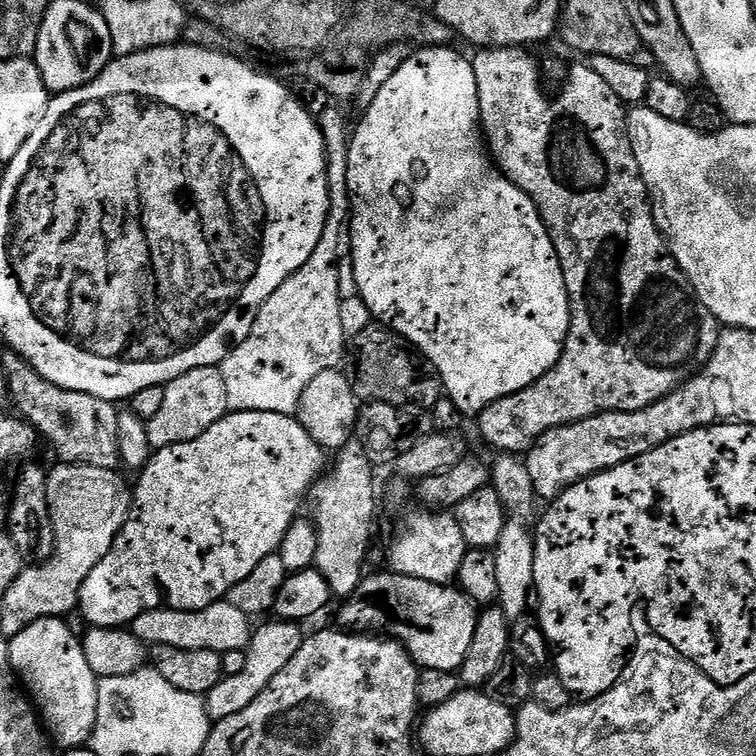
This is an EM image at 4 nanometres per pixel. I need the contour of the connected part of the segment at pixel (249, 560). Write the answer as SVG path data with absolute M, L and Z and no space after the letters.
M228 412L206 434L198 434L190 442L175 444L169 448L162 448L152 453L152 459L139 473L140 481L134 484L134 515L120 528L116 540L110 546L106 558L90 570L90 578L82 582L80 591L79 615L84 615L85 625L94 628L123 628L131 625L138 618L138 614L149 612L161 605L173 608L179 612L193 612L202 610L211 604L217 604L225 599L232 587L238 586L252 570L268 555L275 553L284 541L286 530L297 519L300 503L305 503L310 489L316 483L318 477L325 471L325 449L319 448L306 434L306 430L300 425L295 415L283 416L273 412Z

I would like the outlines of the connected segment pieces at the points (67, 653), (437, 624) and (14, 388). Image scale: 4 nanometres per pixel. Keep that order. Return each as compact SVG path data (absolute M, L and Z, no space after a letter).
M51 616L28 624L8 640L8 657L51 743L57 749L71 750L85 747L91 741L98 710L98 678L90 670L90 662L86 662L78 636L64 623L63 619Z
M383 571L361 579L358 592L364 601L352 598L341 603L339 627L360 634L387 633L408 651L417 668L459 673L476 629L477 605L455 587Z
M8 354L8 357L5 358L2 375L8 379L8 394L11 403L16 403L17 410L15 409L15 411L36 429L42 437L43 443L45 440L61 456L59 459L63 463L85 464L113 470L121 467L120 451L118 450L118 408L113 401L94 398L90 394L82 394L74 390L62 390L58 386L46 382L46 378L42 378L42 374L38 374L22 357L15 354Z

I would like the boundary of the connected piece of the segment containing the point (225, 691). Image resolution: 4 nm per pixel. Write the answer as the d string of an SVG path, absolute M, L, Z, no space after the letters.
M272 618L269 624L264 624L261 628L259 625L253 631L252 641L246 649L246 666L242 672L237 676L224 676L218 686L214 686L214 690L210 690L204 697L209 720L225 720L238 714L238 710L246 710L246 706L250 706L250 702L254 702L254 698L258 698L258 694L262 694L262 690L266 690L266 686L274 682L274 674L280 674L286 662L290 662L290 658L294 658L294 654L298 654L298 650L304 645L306 632L300 628L303 627L299 623Z

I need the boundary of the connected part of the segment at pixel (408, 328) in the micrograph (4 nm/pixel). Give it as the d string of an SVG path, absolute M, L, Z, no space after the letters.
M445 46L443 48L420 48L413 51L409 55L406 62L402 62L402 66L398 66L398 70L394 74L394 78L390 78L390 82L386 82L386 86L382 86L382 90L378 90L378 94L374 98L374 102L370 102L363 109L364 117L360 120L360 125L355 125L354 131L351 133L348 142L348 198L350 201L350 244L352 240L352 249L350 255L353 258L354 278L357 279L357 290L359 297L364 300L366 306L372 314L373 321L379 322L383 327L390 328L392 331L403 336L417 352L430 361L436 368L436 372L440 375L440 382L443 391L452 399L452 404L460 412L472 412L478 414L486 406L490 406L494 400L498 398L506 398L510 394L520 392L526 386L530 386L534 382L538 382L538 378L542 378L545 374L560 361L560 355L564 352L564 340L568 336L570 330L570 318L572 311L570 310L570 302L566 294L566 282L562 274L562 266L558 254L554 250L554 242L550 238L547 226L542 222L539 210L536 209L536 203L525 194L521 188L514 182L510 182L504 173L496 167L487 147L486 141L482 135L480 127L480 103L478 102L478 82L474 78L474 70L472 69L472 60L469 57L459 56L455 52L455 47Z

